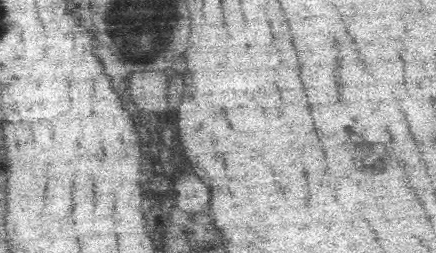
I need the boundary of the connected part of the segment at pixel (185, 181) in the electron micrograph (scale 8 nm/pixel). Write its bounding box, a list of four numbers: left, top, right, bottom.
[174,173,210,213]

